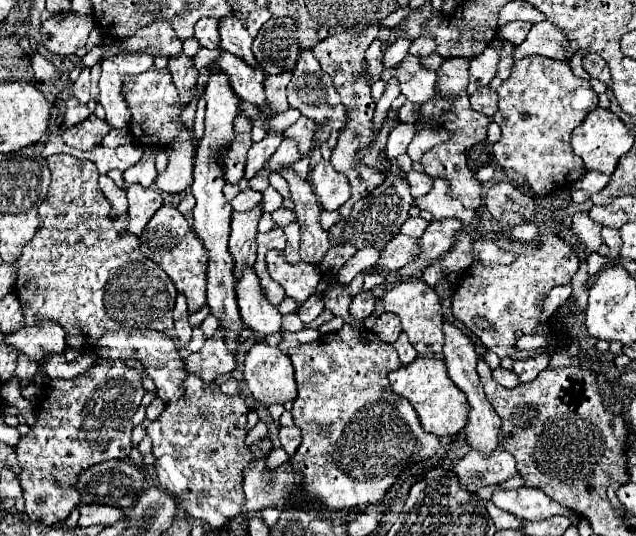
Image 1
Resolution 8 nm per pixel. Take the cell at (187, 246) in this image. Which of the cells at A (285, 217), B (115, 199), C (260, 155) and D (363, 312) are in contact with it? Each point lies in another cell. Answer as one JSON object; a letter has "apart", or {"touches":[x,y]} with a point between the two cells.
{"A":"apart","B":"apart","C":"apart","D":"apart"}

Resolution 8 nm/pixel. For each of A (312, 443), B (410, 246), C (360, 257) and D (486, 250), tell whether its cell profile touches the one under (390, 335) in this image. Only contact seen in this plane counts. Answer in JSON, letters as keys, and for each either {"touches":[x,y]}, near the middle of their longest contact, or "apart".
{"A":{"touches":[381,338]},"B":"apart","C":"apart","D":"apart"}

